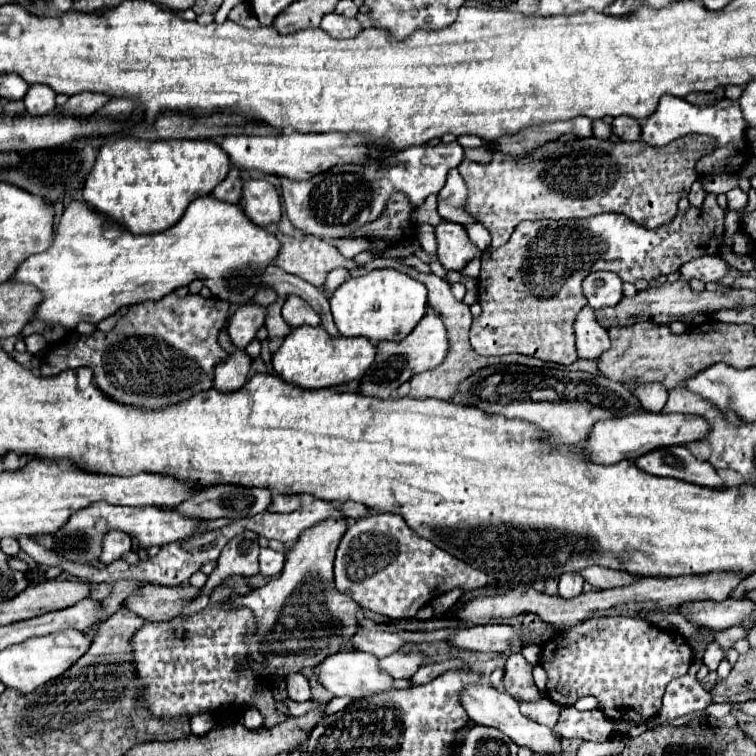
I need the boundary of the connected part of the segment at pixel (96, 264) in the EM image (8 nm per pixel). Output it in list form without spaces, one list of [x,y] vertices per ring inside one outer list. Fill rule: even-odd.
[[[204,195],[194,199],[184,217],[166,231],[150,233],[150,235],[132,235],[122,225],[110,221],[106,215],[90,209],[86,203],[72,201],[60,223],[54,243],[48,251],[28,257],[12,279],[22,283],[32,283],[44,293],[44,301],[36,309],[36,319],[44,321],[46,327],[62,325],[64,329],[72,331],[80,321],[100,323],[102,319],[114,315],[120,307],[130,307],[146,301],[158,301],[164,295],[190,285],[192,281],[200,279],[212,291],[214,297],[226,299],[230,303],[246,305],[254,299],[254,295],[262,289],[262,275],[268,265],[274,263],[280,251],[280,243],[274,233],[250,223],[242,205],[236,203],[222,203],[212,195]],[[108,231],[118,231],[118,237],[110,237]]]

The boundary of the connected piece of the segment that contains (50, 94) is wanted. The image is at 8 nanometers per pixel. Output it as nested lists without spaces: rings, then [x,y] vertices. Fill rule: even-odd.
[[[28,87],[24,105],[26,105],[28,113],[42,115],[42,113],[48,113],[56,107],[54,97],[56,97],[56,93],[50,87]]]

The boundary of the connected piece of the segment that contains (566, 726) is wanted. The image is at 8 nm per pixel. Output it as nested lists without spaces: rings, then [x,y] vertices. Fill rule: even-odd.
[[[562,707],[554,729],[568,739],[576,737],[582,741],[608,741],[614,731],[614,723],[606,719],[598,709],[578,711],[574,707]]]

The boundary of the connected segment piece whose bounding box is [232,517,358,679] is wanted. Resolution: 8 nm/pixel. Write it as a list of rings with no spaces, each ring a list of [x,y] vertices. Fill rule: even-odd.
[[[344,517],[344,519],[324,519],[322,523],[310,527],[310,531],[302,531],[298,543],[286,553],[286,563],[278,577],[274,577],[266,587],[252,589],[248,595],[232,593],[234,607],[248,607],[250,611],[254,611],[254,617],[260,623],[254,639],[246,643],[248,645],[246,659],[250,659],[250,667],[254,667],[254,671],[264,675],[266,679],[276,679],[276,663],[286,663],[292,669],[316,667],[318,663],[322,663],[324,657],[344,649],[344,643],[350,643],[350,637],[356,633],[358,605],[354,603],[354,599],[342,595],[334,587],[334,575],[332,575],[334,555],[346,529],[348,529],[348,519]]]

